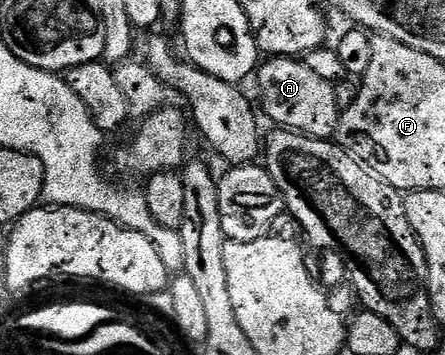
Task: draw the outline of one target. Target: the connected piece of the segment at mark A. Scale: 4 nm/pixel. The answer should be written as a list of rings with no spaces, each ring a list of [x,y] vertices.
[[[269,57],[258,66],[255,72],[257,87],[261,90],[261,107],[265,115],[277,129],[298,131],[300,135],[309,135],[313,139],[332,140],[337,133],[337,122],[341,120],[342,104],[337,104],[337,87],[323,81],[300,58],[297,57]]]

